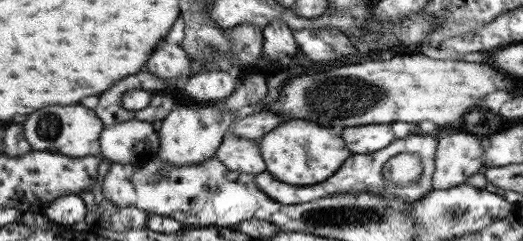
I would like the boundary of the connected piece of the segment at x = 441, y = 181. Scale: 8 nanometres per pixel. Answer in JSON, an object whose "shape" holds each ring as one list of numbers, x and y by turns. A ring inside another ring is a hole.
{"shape":[[458,132,437,138,434,189,443,190,465,184,470,176,483,172,483,140]]}

